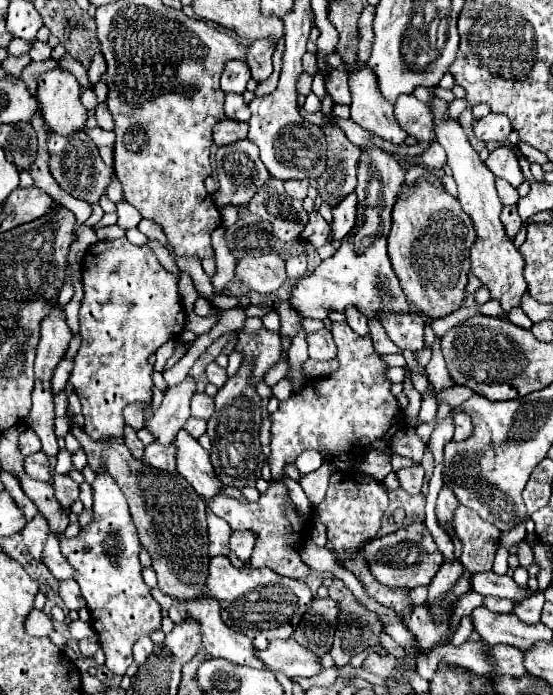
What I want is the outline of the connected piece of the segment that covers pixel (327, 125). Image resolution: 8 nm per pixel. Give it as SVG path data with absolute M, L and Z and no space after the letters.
M334 120L324 122L322 130L328 142L328 168L316 182L320 198L334 208L356 188L356 166L362 150L346 138L340 126L334 126Z

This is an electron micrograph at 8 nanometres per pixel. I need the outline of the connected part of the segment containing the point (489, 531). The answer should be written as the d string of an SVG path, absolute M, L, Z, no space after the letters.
M458 506L454 510L454 528L464 544L460 558L462 566L472 572L492 570L494 546L498 544L500 530L496 530L490 522L484 522L466 506Z

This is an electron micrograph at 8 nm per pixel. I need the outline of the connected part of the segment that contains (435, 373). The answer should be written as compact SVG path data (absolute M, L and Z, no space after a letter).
M436 336L434 344L432 344L432 358L426 366L426 374L428 374L428 380L430 384L436 388L436 390L442 390L442 388L452 388L452 380L448 376L448 370L446 370L446 362L444 362L444 356L442 356L442 350L440 350L440 338Z

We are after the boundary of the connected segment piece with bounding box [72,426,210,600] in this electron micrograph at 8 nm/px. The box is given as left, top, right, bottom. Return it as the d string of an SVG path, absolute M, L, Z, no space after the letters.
M72 426L72 432L86 450L90 468L96 472L96 466L104 462L108 474L122 486L140 542L152 556L152 568L158 574L160 590L176 600L188 600L202 594L210 566L204 498L200 498L178 472L170 474L136 460L124 442L112 442L112 446L108 446L108 442L92 442L82 428Z

